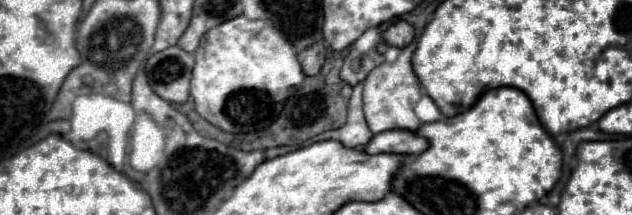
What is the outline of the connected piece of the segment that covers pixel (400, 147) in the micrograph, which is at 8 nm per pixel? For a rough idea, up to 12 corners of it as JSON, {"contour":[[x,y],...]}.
{"contour":[[392,129],[370,139],[368,153],[420,155],[428,139]]}

